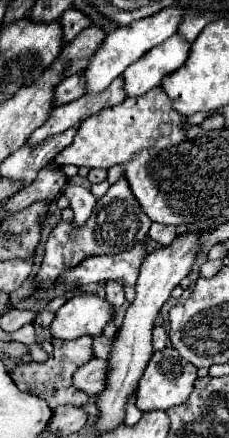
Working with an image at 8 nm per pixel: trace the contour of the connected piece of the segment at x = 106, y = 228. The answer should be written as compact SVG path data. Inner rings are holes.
M119 179L115 185L109 187L107 195L97 201L95 211L91 213L89 221L75 229L71 223L61 221L57 227L53 227L47 243L45 243L45 259L43 265L35 277L37 289L47 289L53 285L53 281L65 271L77 267L85 257L91 255L109 255L109 253L121 253L127 251L129 247L145 241L147 231L151 227L151 221L139 207L135 195L129 189L127 179Z

